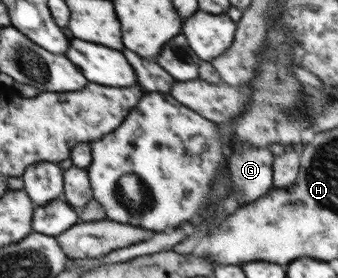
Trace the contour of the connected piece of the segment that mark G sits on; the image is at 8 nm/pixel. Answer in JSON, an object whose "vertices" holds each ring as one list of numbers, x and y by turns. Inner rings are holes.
{"vertices":[[239,144,228,159,228,171,230,171,230,183,232,183,232,191,235,191,231,198,237,201,239,206,249,204,251,201,261,198,272,190,273,176,272,165,274,155,269,148,258,148,251,144]]}

